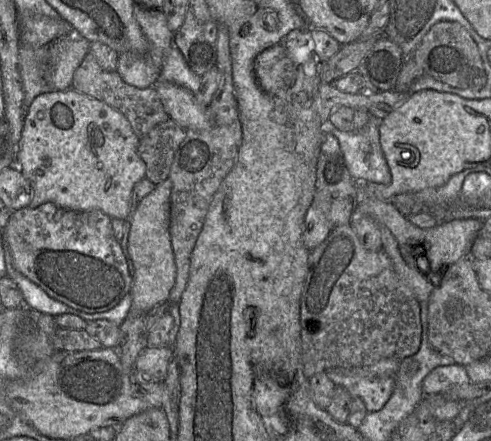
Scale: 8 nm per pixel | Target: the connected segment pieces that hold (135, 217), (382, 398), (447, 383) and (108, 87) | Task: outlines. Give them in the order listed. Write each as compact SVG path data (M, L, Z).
M166 179L146 195L130 216L128 252L135 268L131 295L133 312L146 314L162 302L167 302L175 284L176 264L170 240L170 197L172 182Z
M333 368L327 372L336 386L342 386L353 398L361 398L368 412L376 412L390 399L396 386L394 377L352 376L350 369Z
M460 364L439 366L424 378L422 382L423 397L446 392L455 385L470 382L465 366Z
M91 52L85 56L75 71L71 87L80 93L103 101L124 114L140 139L156 125L170 118L153 86L138 88L126 83L117 71L109 72L102 69Z

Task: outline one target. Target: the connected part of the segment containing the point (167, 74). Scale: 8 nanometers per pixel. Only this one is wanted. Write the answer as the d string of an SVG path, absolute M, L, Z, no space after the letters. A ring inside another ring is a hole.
M173 44L162 61L160 80L187 88L193 93L198 91L201 84L201 77L190 70L182 53Z

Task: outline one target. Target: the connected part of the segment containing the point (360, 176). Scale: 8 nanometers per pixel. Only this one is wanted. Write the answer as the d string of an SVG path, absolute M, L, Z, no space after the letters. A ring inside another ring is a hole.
M369 116L365 126L358 131L341 131L326 127L338 141L351 177L356 182L388 185L391 173L380 145L381 119Z

